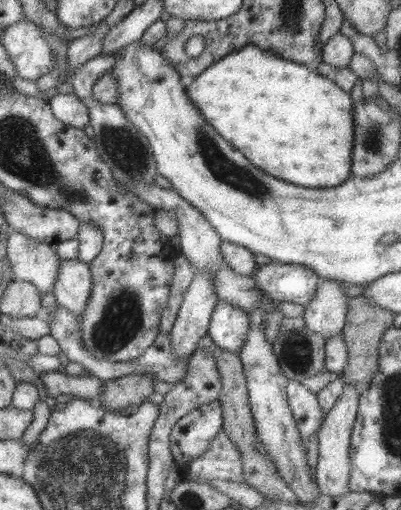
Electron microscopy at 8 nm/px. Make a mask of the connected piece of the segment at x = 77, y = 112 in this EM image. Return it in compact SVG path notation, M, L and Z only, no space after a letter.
M56 92L48 101L52 116L56 120L81 129L89 124L86 107L73 92L67 94Z

